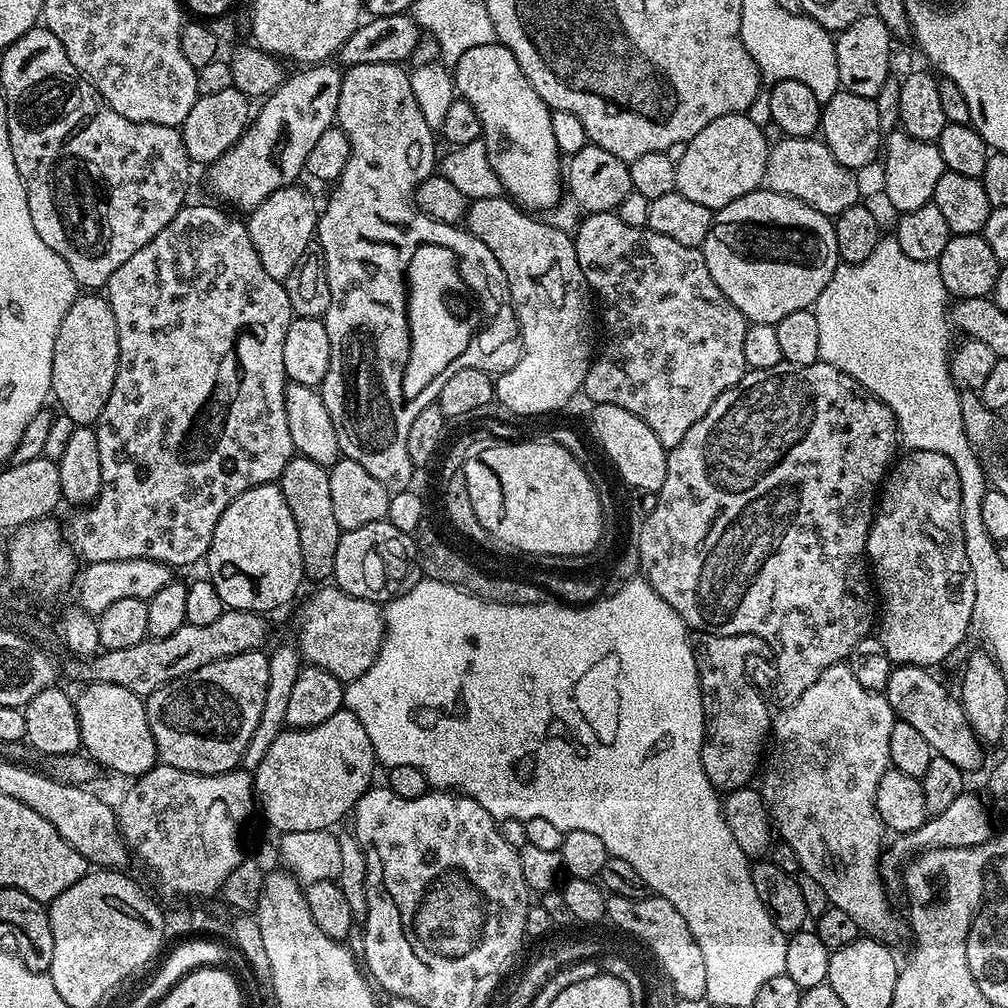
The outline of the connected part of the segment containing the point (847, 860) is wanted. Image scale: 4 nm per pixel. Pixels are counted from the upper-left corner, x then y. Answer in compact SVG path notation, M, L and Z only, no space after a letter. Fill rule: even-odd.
M847 663L835 664L830 666L818 678L818 682L814 682L814 686L810 686L810 690L806 690L806 694L802 694L802 698L795 700L793 704L784 704L780 713L775 713L770 729L771 735L776 736L780 741L776 744L776 749L771 752L766 760L764 772L764 788L762 787L762 795L765 804L768 805L768 811L771 819L778 825L778 836L783 843L794 846L794 854L798 854L798 862L802 869L803 875L815 878L822 890L826 890L826 898L829 905L838 910L846 910L846 914L850 914L850 918L854 918L854 922L858 922L861 933L867 934L869 937L875 938L881 942L893 942L900 936L900 931L905 931L906 924L903 919L900 920L894 913L888 909L888 892L884 889L884 880L880 877L880 868L876 865L876 859L882 856L882 848L880 852L880 839L886 836L884 823L880 821L880 815L876 809L876 791L878 790L878 782L882 782L882 774L886 774L892 763L890 758L890 730L894 730L897 722L897 715L892 711L890 702L884 692L875 692L874 690L866 690L866 686L862 686L862 682L858 682L858 678L854 678L854 674L849 670Z

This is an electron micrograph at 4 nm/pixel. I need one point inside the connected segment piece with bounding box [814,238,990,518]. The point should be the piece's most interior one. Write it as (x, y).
(885, 321)

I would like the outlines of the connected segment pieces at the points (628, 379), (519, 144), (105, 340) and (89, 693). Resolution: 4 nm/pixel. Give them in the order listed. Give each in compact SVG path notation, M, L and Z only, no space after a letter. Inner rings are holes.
M615 212L587 213L579 221L574 239L578 266L582 266L589 289L600 295L600 308L608 327L604 349L595 353L588 366L583 395L588 395L593 405L609 404L630 410L670 450L686 438L686 430L714 406L717 398L749 371L742 349L750 322L718 290L710 270L706 270L706 258L700 248L682 246L682 242L674 242L674 238L666 238L666 234L658 234L653 228L626 226Z
M499 42L474 46L458 58L454 79L459 99L474 106L483 125L490 166L503 191L525 210L555 208L562 200L562 153L554 142L553 109L538 98L538 90L522 74L518 58Z
M100 294L77 295L54 338L51 391L54 400L60 403L59 411L77 426L95 425L106 402L110 402L119 357L118 326L107 299Z
M89 683L79 697L75 697L76 714L80 719L80 743L83 751L101 769L113 768L120 776L139 778L158 763L150 722L146 718L144 700L117 684Z

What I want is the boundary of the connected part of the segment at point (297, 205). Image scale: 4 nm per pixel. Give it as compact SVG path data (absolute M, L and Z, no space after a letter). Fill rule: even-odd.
M300 186L274 190L274 194L270 194L270 198L266 198L266 202L258 205L247 217L250 242L254 242L254 250L258 250L258 259L270 278L283 282L290 270L298 266L298 262L309 251L308 243L313 243L317 219L318 204L316 208L311 194L303 192Z

